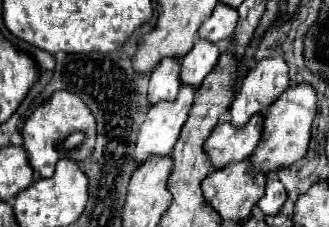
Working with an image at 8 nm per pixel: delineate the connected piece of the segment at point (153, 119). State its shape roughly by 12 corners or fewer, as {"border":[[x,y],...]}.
{"border":[[195,88],[149,108],[133,160],[171,154],[193,106]]}

